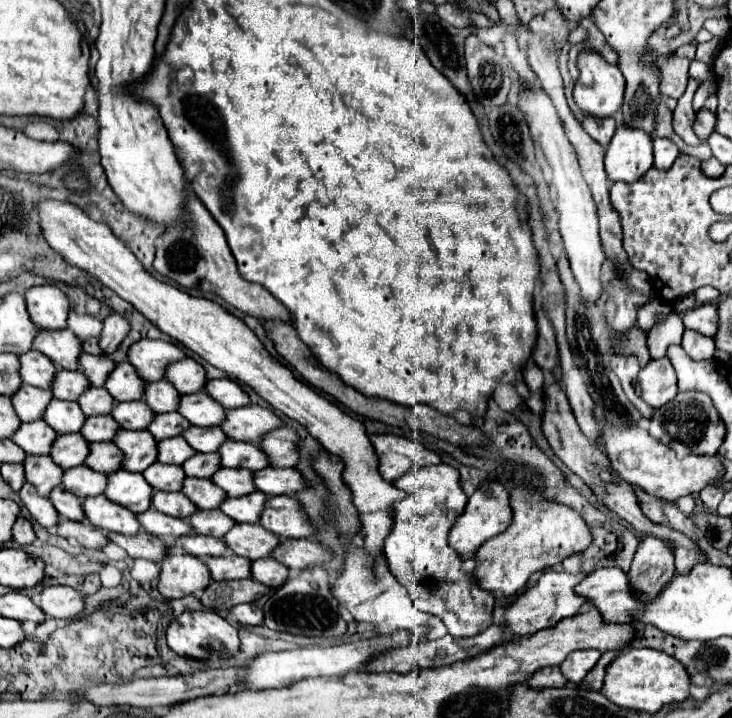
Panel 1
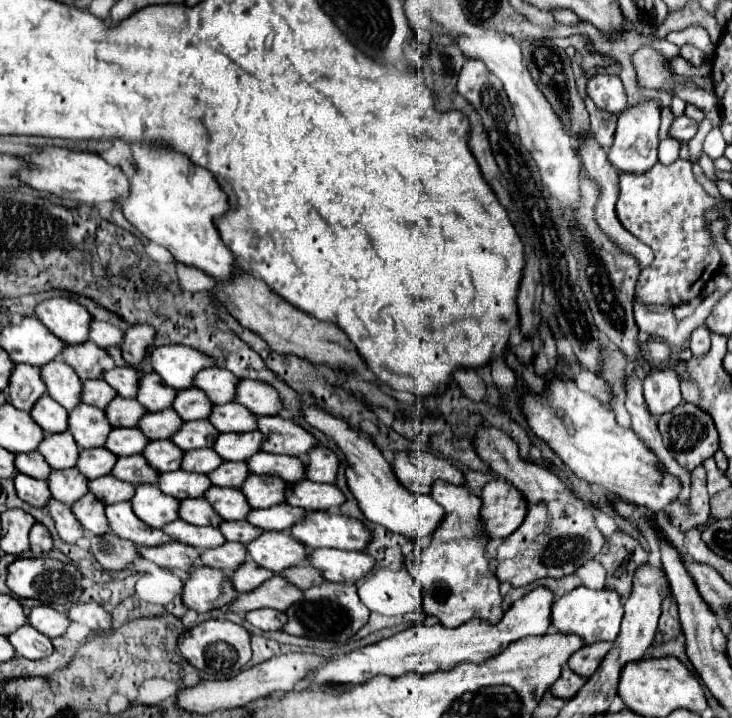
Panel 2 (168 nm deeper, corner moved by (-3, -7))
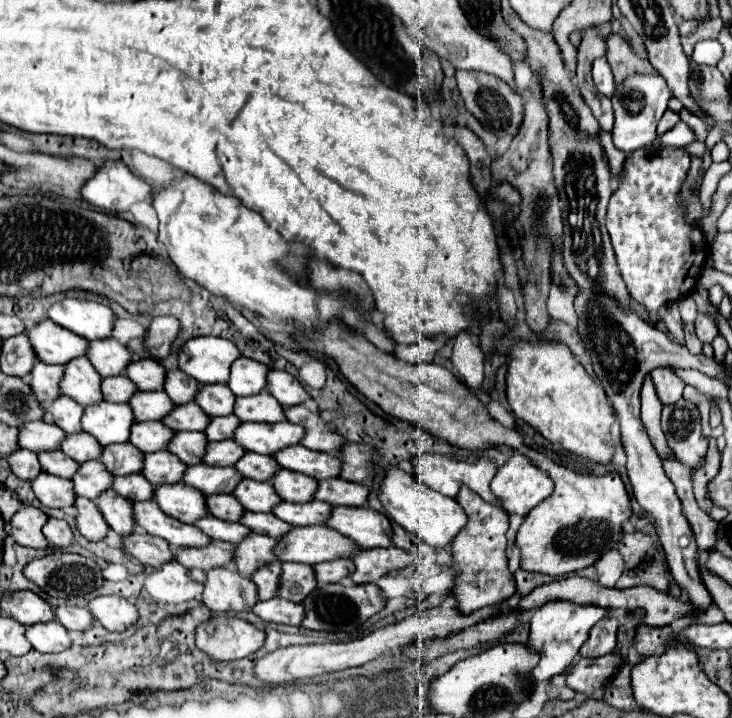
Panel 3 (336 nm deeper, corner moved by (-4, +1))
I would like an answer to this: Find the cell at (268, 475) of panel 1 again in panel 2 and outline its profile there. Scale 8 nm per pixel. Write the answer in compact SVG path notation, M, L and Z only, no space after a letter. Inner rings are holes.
M302 480L290 486L288 504L300 506L306 512L314 510L334 510L346 502L346 496L336 484L320 484L312 480Z

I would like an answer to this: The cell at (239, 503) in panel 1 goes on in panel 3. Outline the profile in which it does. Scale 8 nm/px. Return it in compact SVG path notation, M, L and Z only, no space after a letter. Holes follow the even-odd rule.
M279 502L271 510L277 518L289 522L291 526L313 526L313 524L325 524L329 518L331 506L325 502L305 502L305 504L295 504L295 502Z

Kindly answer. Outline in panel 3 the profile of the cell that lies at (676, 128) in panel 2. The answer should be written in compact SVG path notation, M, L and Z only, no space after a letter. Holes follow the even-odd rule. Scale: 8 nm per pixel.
M665 110L663 118L661 118L659 126L657 126L657 132L659 132L659 136L661 136L661 134L665 134L669 128L673 128L673 126L675 126L679 120L681 120L681 118L679 118L679 112L673 112L673 110Z

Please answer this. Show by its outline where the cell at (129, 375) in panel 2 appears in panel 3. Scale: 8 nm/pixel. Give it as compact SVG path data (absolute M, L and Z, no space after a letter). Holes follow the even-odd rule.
M143 358L143 360L131 362L125 368L125 376L139 390L163 390L165 368L157 360L153 360L153 358Z

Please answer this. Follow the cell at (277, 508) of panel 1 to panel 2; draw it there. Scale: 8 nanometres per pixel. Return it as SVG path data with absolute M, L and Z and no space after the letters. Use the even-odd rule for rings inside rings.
M312 512L304 522L292 528L292 536L296 536L308 548L336 548L336 550L364 550L370 544L370 530L356 518L342 516L338 512Z

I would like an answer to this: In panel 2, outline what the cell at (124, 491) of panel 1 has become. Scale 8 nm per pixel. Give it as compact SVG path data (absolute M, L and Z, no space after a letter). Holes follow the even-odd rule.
M154 484L136 486L136 494L132 498L132 508L138 518L142 518L152 528L162 528L174 520L178 520L180 500L164 494Z

